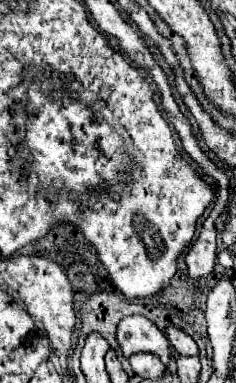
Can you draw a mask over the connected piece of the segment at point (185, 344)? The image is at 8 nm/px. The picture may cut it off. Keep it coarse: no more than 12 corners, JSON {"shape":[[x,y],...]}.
{"shape":[[167,326],[171,348],[183,356],[197,356],[195,340],[175,326]]}

